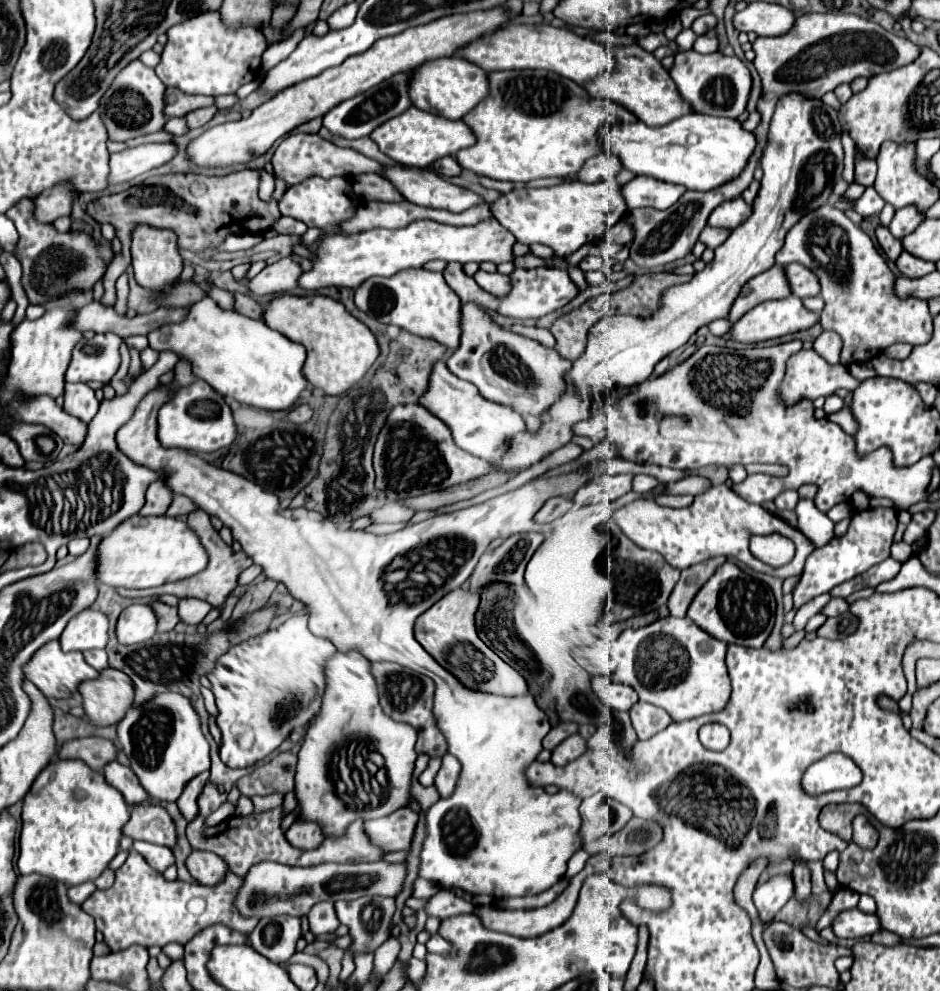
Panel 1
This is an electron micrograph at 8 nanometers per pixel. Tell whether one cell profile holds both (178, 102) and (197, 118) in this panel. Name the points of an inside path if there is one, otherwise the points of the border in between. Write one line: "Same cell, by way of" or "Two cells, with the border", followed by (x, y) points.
Two cells, with the border (185, 118), (186, 113), (190, 113), (190, 111), (195, 111), (196, 109), (201, 109), (202, 107), (214, 106)

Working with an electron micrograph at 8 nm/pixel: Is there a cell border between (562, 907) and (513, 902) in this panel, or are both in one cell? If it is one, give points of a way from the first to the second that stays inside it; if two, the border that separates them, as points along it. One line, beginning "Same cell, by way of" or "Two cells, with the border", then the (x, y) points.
Two cells, with the border (501, 906), (509, 910), (528, 910), (545, 907), (546, 905), (553, 903), (564, 892), (564, 889), (566, 889), (566, 887), (569, 885), (569, 880)

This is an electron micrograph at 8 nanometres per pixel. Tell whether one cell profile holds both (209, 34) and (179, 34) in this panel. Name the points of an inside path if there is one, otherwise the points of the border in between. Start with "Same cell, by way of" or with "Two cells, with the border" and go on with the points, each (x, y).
Same cell, by way of (194, 32)

